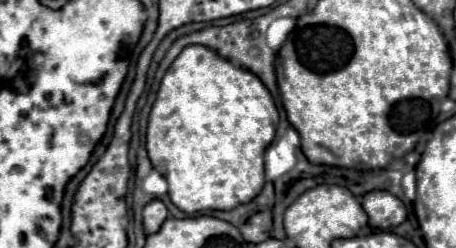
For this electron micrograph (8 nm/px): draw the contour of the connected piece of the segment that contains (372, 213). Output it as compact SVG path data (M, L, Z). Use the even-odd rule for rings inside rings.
M370 191L362 197L362 207L372 229L392 229L406 219L404 203L388 191Z

